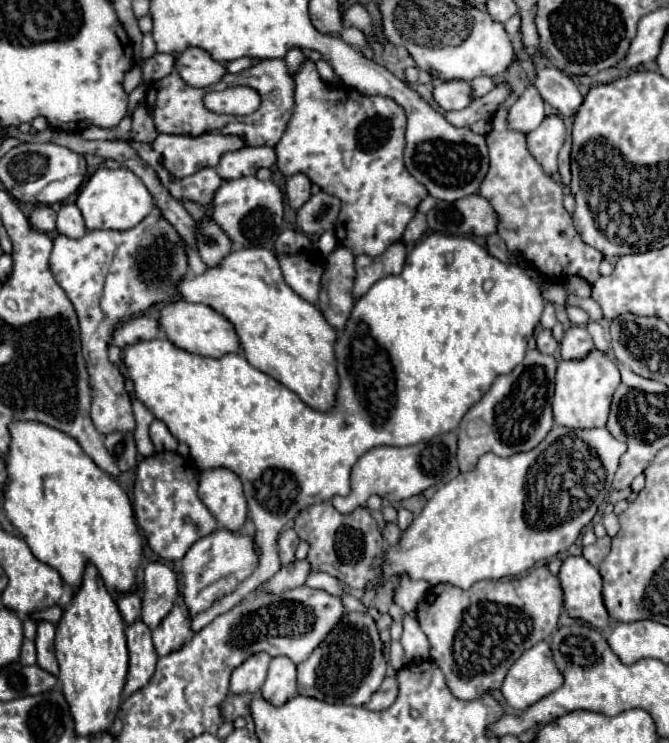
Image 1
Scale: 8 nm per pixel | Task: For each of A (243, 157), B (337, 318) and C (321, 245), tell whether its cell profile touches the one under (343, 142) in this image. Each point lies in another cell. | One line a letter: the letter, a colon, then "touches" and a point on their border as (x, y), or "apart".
A: touches (275, 156)
B: touches (347, 249)
C: touches (335, 236)

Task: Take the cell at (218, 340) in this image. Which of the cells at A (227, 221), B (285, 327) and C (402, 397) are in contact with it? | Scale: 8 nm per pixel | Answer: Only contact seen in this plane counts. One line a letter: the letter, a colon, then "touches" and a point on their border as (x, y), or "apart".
A: apart
B: touches (215, 313)
C: touches (196, 353)

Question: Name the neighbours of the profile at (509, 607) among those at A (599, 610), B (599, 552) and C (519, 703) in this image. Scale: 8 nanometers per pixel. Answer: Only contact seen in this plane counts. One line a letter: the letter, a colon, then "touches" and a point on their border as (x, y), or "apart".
A: touches (562, 592)
B: apart
C: touches (518, 658)

